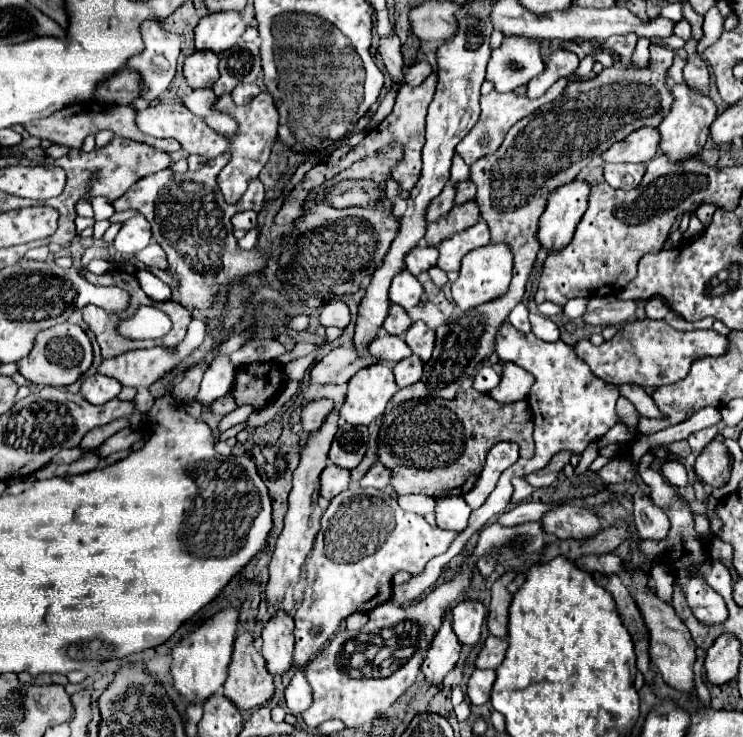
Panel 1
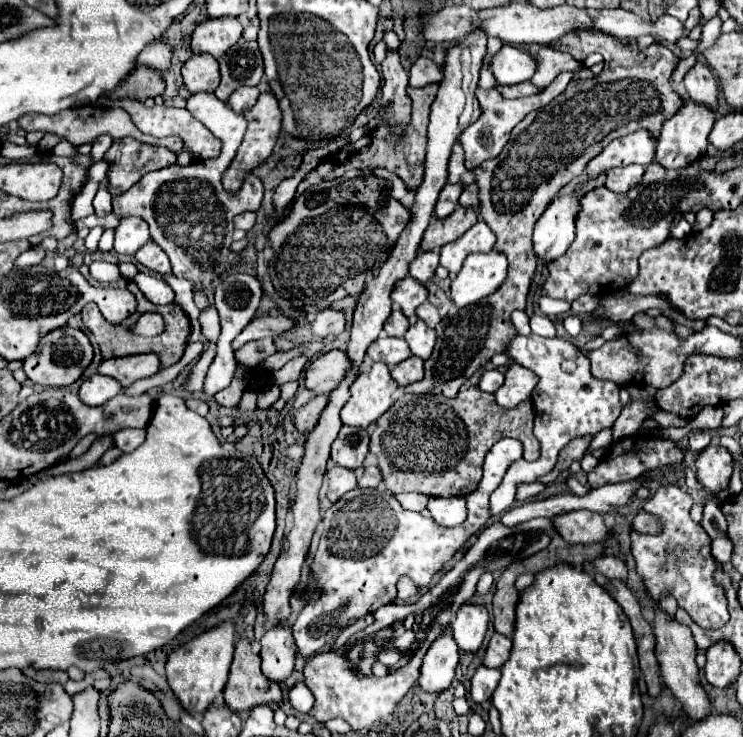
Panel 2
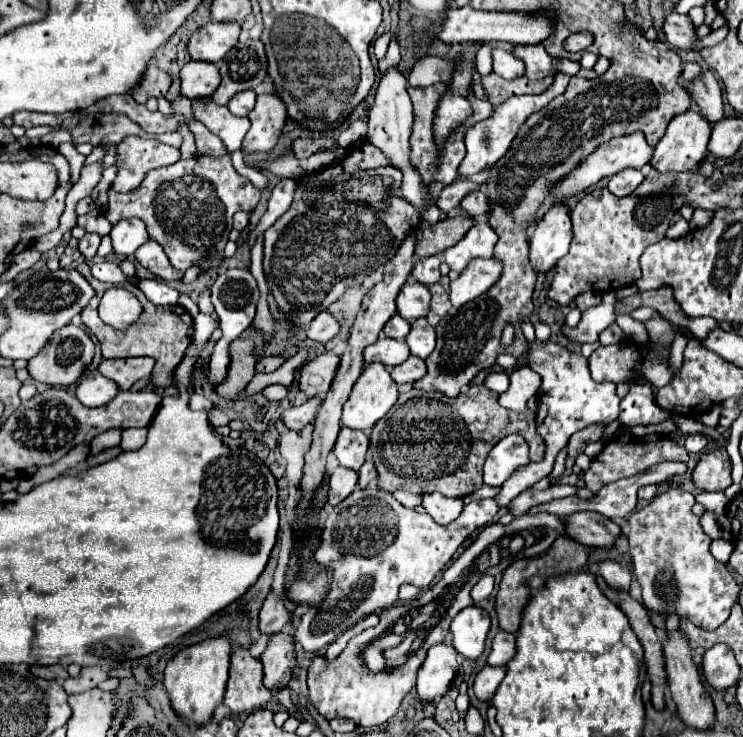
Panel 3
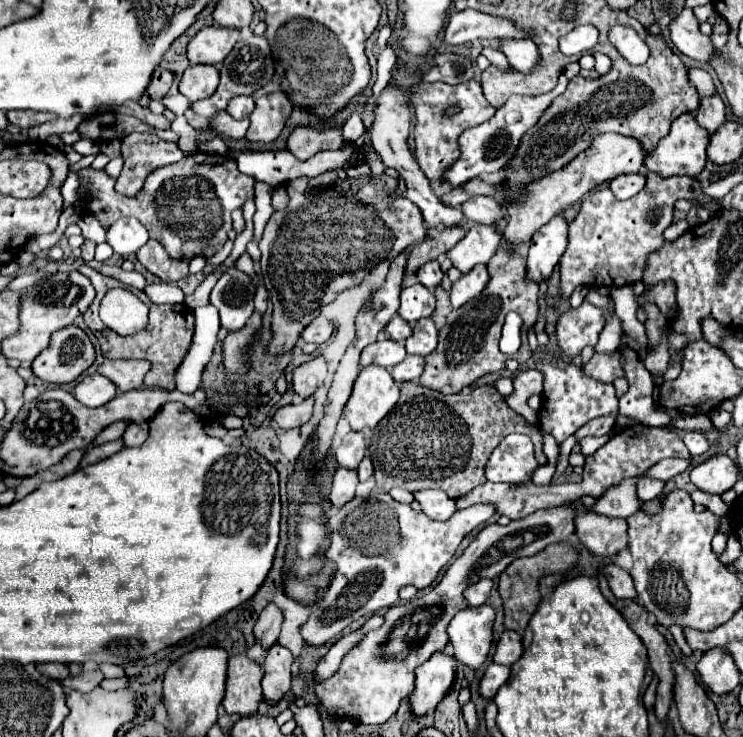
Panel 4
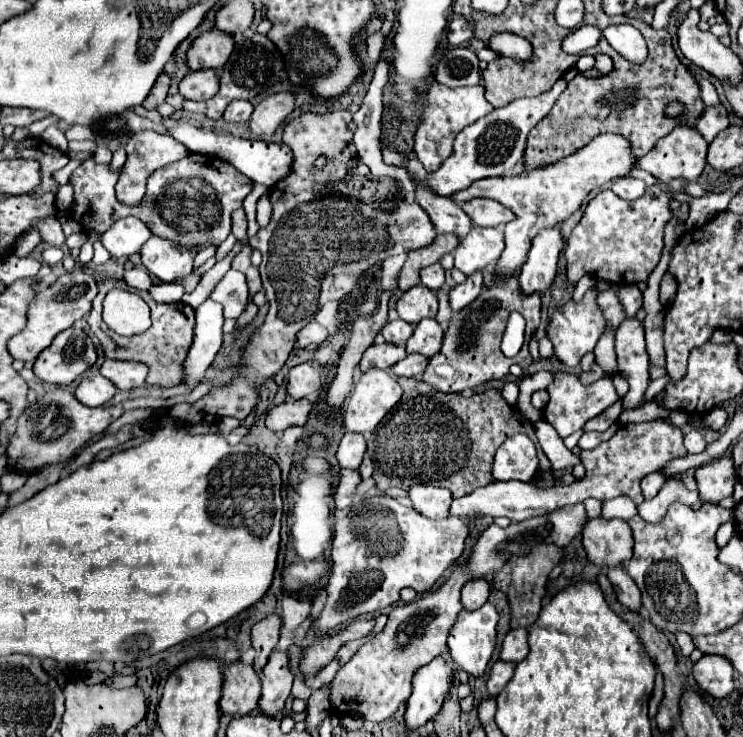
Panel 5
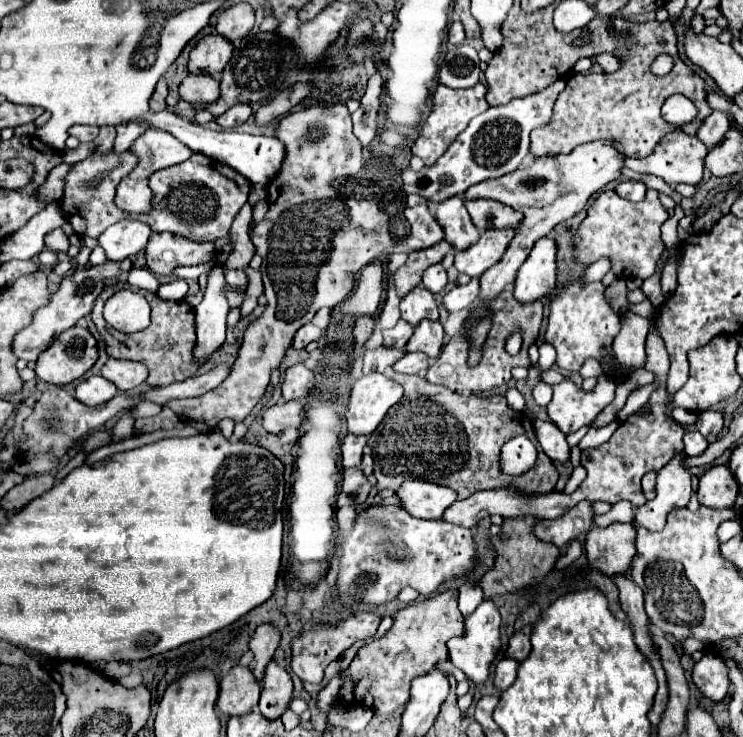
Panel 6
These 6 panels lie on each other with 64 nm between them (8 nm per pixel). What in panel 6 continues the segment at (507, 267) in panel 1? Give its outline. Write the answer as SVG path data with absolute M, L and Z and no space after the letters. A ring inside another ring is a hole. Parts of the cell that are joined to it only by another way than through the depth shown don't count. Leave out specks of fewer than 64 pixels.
M472 278L470 284L466 284L466 286L456 286L456 288L452 288L448 294L444 294L442 306L444 306L448 312L458 312L458 310L470 308L470 306L476 302L478 290L480 290L478 278Z

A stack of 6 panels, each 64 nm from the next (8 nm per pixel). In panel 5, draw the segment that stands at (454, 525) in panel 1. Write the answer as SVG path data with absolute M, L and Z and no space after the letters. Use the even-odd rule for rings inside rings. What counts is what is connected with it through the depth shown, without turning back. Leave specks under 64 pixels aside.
M412 484L408 488L408 498L412 500L412 508L418 514L430 520L442 520L448 516L452 492L446 488L436 488L428 484Z

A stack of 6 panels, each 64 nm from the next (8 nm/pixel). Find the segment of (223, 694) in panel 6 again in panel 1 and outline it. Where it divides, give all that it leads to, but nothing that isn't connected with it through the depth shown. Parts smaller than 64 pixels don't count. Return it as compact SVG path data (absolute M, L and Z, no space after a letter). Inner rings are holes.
M240 632L234 642L234 654L224 682L224 696L238 710L252 710L274 696L274 682L264 668L262 654L254 648L250 632Z

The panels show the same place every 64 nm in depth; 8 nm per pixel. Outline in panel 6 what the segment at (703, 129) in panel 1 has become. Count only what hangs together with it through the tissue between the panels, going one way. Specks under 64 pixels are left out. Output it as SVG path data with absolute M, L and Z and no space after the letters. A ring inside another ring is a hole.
M674 130L672 134L668 134L668 136L664 136L660 140L656 150L648 158L642 158L642 160L624 158L624 166L630 168L630 170L636 170L636 172L642 172L642 174L654 174L654 176L662 178L670 186L676 186L676 184L696 186L702 180L706 152L708 152L708 148L696 136L688 136L682 130Z

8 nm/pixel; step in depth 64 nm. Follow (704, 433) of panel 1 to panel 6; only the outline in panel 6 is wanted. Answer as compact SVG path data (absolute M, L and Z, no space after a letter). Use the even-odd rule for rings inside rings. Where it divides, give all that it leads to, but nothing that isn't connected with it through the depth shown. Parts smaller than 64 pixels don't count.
M692 430L692 432L684 434L684 454L688 458L700 456L706 448L708 448L708 440L698 430Z

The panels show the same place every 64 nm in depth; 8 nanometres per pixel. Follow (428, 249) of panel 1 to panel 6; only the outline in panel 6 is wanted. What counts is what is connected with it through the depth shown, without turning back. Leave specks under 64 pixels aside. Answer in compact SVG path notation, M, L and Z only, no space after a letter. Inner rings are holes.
M436 264L436 266L430 266L428 270L424 270L424 278L422 278L422 284L426 290L430 290L432 294L438 294L444 290L444 286L448 284L448 276L446 276L446 270L442 264Z

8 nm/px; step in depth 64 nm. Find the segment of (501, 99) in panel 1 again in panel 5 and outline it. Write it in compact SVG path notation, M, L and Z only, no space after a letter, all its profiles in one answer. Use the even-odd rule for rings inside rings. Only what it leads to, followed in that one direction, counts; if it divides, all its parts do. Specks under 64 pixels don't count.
M560 78L560 82L556 82L548 92L534 96L534 98L518 98L512 100L508 106L504 108L496 108L490 114L486 114L484 118L476 120L472 126L466 126L454 140L454 148L452 148L452 156L448 156L440 168L432 174L426 174L424 178L420 176L412 176L406 170L400 170L400 174L404 176L402 180L408 182L410 188L428 188L430 192L434 192L436 196L452 196L464 188L468 188L472 182L480 180L480 178L494 178L494 176L504 176L506 172L510 172L516 162L522 160L524 156L524 148L526 148L526 136L528 132L550 112L550 108L554 106L554 102L558 100L558 96L566 89L566 80Z

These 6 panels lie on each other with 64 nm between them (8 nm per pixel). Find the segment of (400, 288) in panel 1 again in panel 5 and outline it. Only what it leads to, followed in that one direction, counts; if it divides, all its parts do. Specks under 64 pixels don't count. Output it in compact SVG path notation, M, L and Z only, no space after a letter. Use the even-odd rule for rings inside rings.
M414 286L402 294L398 300L398 314L408 324L418 324L424 318L436 318L438 300L432 290L426 286Z

